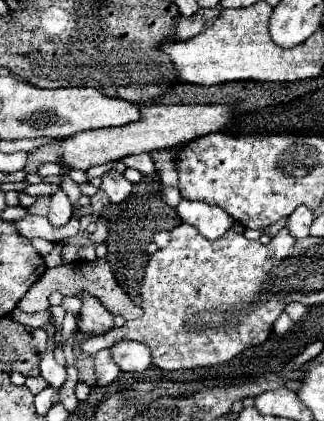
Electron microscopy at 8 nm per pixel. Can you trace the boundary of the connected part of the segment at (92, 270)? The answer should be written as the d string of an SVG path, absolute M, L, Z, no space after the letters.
M95 259L95 261L75 261L75 263L69 263L69 265L61 265L61 267L55 267L55 269L47 269L43 273L43 277L31 285L31 289L25 293L25 297L17 303L17 307L25 313L37 313L37 311L45 311L45 303L47 303L47 297L53 293L53 291L59 291L63 295L75 295L75 297L81 297L83 293L91 295L91 297L97 297L103 307L107 311L111 311L113 315L121 315L125 319L139 319L143 315L143 309L137 307L125 293L123 289L119 289L115 277L113 277L113 271L109 267L109 263L105 259Z

